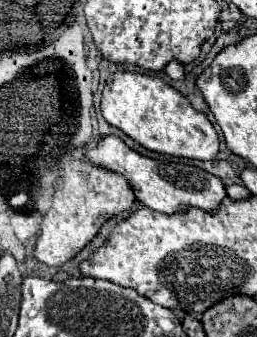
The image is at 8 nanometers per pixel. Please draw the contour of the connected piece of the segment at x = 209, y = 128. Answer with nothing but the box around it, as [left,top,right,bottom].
[102,72,218,160]

